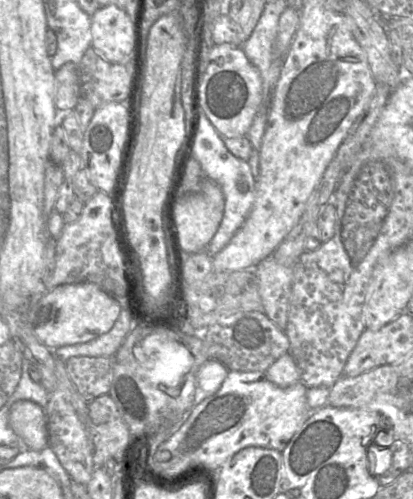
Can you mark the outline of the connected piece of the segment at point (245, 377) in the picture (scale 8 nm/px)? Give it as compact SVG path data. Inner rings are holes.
M229 371L217 392L194 405L182 425L171 435L168 434L164 441L145 446L133 465L141 472L170 483L188 473L216 474L230 457L246 447L262 447L282 452L312 412L307 403L307 391L308 388L301 380L281 388L270 382L263 372Z

